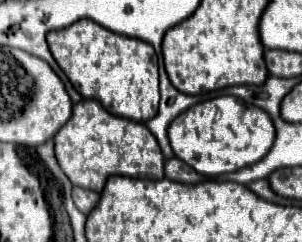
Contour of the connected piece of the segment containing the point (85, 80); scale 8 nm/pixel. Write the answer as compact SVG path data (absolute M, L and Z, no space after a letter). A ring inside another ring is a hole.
M79 20L63 30L47 34L47 44L71 80L73 88L83 96L103 104L103 108L115 116L135 122L147 122L159 108L159 66L155 50L149 42L119 36L93 20Z

